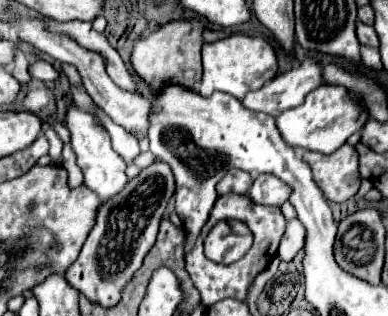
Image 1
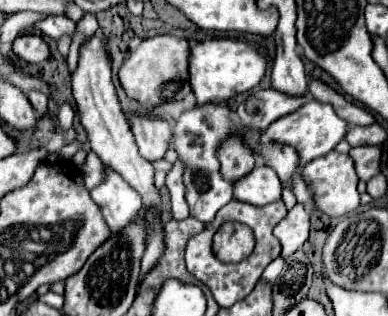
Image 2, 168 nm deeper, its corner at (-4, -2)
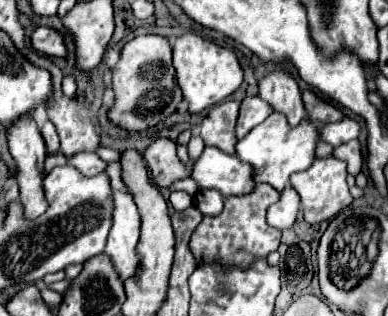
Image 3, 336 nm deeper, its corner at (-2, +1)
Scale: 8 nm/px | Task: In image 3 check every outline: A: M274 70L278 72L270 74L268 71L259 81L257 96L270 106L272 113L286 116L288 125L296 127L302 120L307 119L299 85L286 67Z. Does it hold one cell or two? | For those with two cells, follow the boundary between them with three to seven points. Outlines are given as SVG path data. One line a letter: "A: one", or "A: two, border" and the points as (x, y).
A: one

